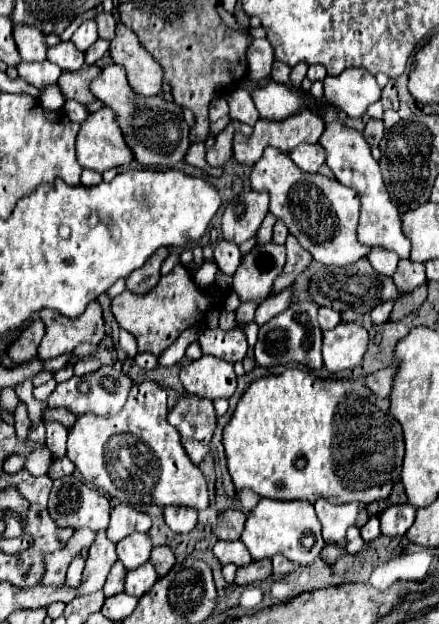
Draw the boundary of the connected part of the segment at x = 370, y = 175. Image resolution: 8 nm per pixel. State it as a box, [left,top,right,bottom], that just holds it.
[314,99,410,257]

